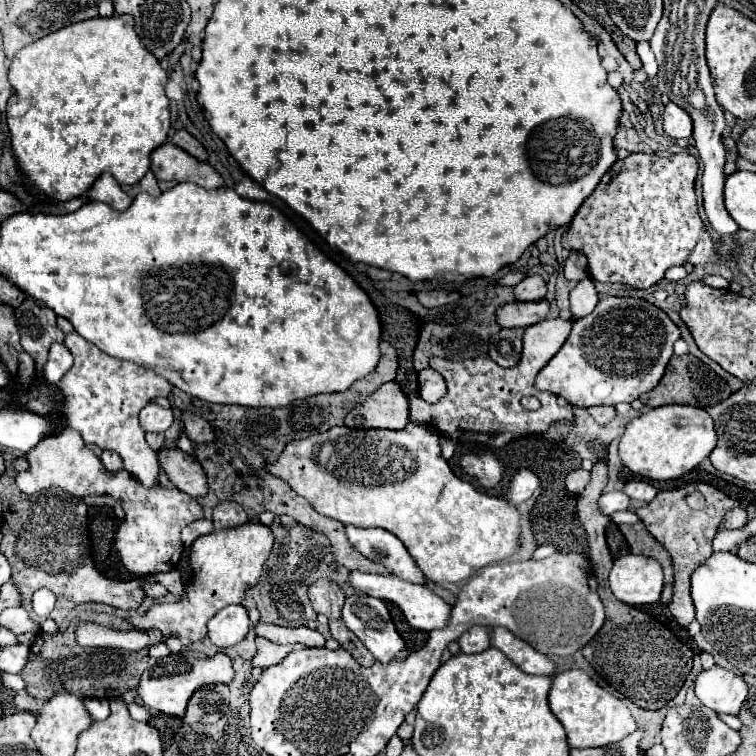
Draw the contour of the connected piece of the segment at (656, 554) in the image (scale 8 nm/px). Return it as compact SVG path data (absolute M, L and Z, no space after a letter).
M634 523L634 525L618 525L618 529L622 531L628 547L632 553L636 555L646 555L646 557L654 557L664 571L664 587L672 587L672 561L670 555L660 547L658 541L654 541L654 537L646 531L644 523Z

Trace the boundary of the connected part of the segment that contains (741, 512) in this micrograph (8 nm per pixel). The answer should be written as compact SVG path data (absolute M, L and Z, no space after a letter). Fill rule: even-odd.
M738 507L738 509L732 509L726 513L722 525L718 531L730 531L730 529L742 529L746 525L746 509Z

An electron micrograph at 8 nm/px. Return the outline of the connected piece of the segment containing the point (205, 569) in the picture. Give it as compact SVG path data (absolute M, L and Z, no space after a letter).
M250 521L236 529L214 531L212 535L198 537L190 551L192 579L184 585L184 595L174 603L154 603L144 615L128 617L126 621L142 631L162 631L162 641L168 637L180 637L182 645L188 647L198 643L206 635L206 623L226 605L238 605L246 599L246 589L252 589L262 575L262 567L272 551L274 535L270 527Z

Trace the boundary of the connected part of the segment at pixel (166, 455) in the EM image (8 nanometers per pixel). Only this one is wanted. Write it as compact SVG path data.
M162 449L158 453L158 459L168 479L180 491L184 491L194 499L204 497L208 493L206 473L194 457L190 457L188 453L182 453L180 449Z

